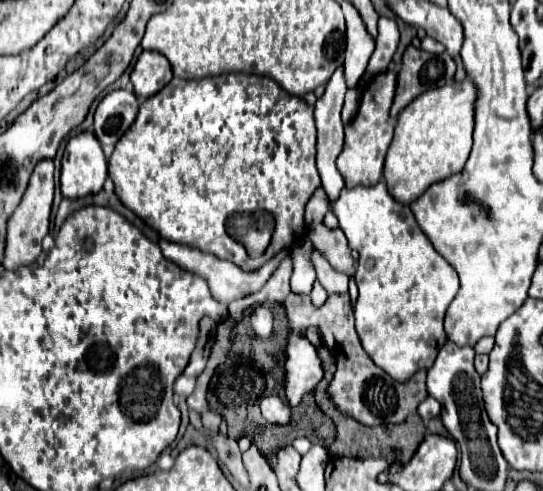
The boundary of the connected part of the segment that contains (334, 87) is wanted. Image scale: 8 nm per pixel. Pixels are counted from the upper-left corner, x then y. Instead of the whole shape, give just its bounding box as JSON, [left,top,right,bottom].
[315,66,347,200]

